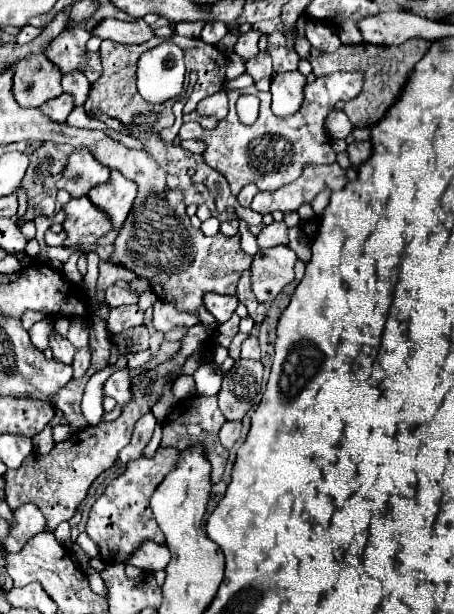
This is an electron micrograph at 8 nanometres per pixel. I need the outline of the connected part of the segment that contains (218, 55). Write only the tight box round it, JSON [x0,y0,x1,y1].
[171,34,227,112]

